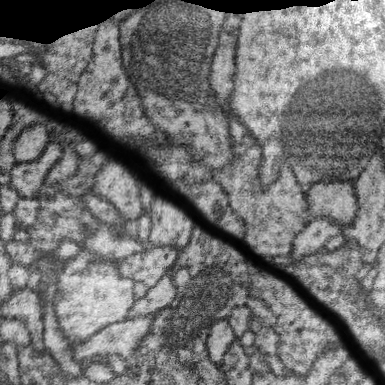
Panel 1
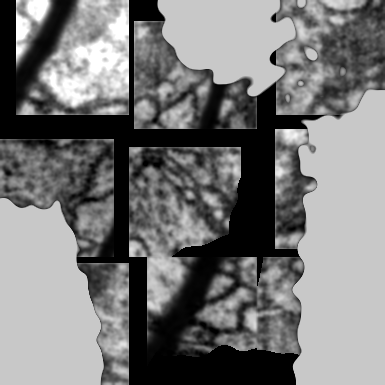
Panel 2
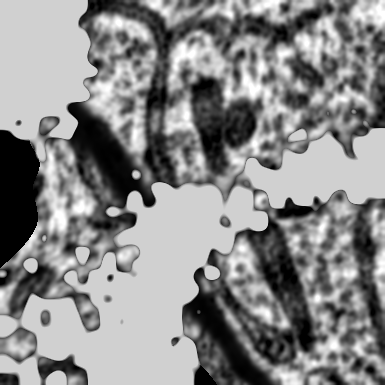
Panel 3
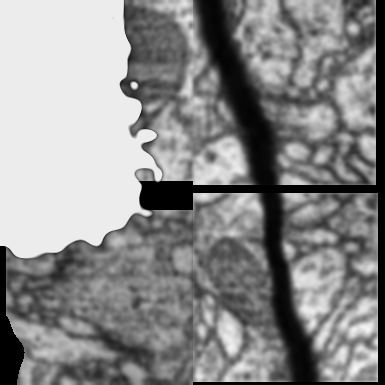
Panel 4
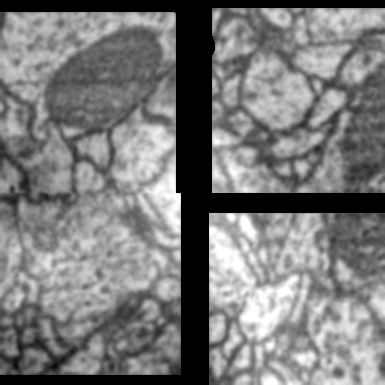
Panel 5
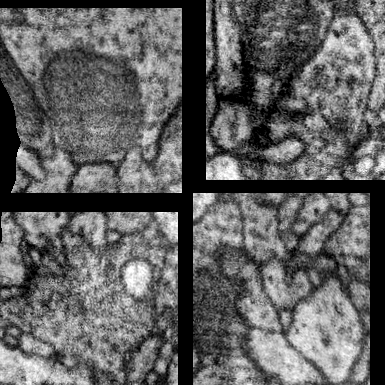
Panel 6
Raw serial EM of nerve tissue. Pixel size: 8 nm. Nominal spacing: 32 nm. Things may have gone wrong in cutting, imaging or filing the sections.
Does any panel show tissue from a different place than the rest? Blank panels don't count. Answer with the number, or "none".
3

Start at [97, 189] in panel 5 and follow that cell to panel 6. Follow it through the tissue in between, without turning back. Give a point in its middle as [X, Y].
[88, 221]

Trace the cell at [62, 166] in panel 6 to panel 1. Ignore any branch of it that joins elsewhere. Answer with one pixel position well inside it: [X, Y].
[381, 208]

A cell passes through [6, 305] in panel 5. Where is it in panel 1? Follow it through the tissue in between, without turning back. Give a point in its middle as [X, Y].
[239, 319]

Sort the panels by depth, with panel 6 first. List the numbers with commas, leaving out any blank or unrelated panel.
6, 4, 1, 2, 5

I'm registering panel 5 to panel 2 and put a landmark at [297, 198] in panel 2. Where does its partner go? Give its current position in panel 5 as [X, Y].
[321, 299]

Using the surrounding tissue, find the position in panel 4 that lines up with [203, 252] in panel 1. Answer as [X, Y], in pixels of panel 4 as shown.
[240, 224]

